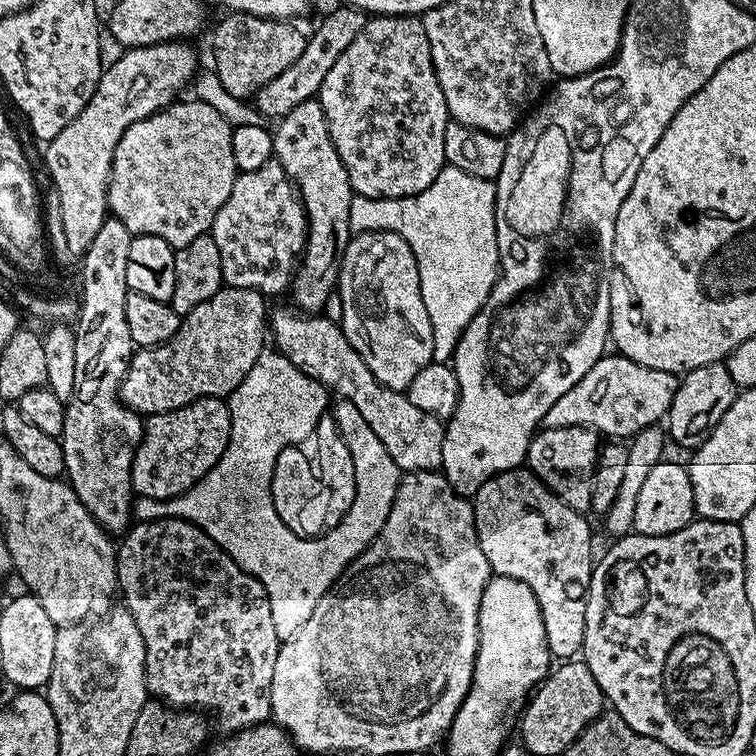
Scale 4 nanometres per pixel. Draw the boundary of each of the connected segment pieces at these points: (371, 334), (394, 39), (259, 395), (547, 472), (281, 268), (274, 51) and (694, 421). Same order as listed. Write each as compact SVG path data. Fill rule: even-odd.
M358 232L348 241L340 260L338 291L342 298L342 320L339 324L350 346L366 362L370 374L390 390L404 392L414 382L418 370L433 363L434 330L430 330L430 314L422 302L422 286L414 250L397 232Z
M373 15L368 19L362 34L358 34L358 38L342 50L338 62L330 66L330 74L326 74L326 82L322 82L318 99L322 110L326 110L334 150L338 150L338 158L342 158L346 166L346 174L350 174L350 186L355 195L391 200L417 196L432 185L446 166L444 143L450 117L434 70L430 38L426 38L426 26L420 16Z
M266 350L254 362L254 366L242 378L242 382L232 395L227 397L226 403L230 410L230 438L222 458L200 479L190 490L186 490L181 496L175 496L169 500L155 500L154 498L140 498L134 504L134 516L137 521L165 520L171 516L175 520L189 520L194 526L198 526L210 538L214 538L216 545L228 555L242 570L246 570L266 590L270 598L270 615L274 617L274 630L278 630L281 641L292 637L301 626L314 614L314 606L318 606L329 590L332 583L341 576L374 542L374 538L382 530L386 518L390 514L390 506L394 506L396 491L400 485L401 471L394 458L386 454L386 446L378 442L378 434L366 426L366 418L358 414L358 406L354 406L349 400L341 399L340 405L334 410L337 429L343 442L350 450L350 456L354 462L354 500L346 514L339 519L334 526L320 534L309 534L306 530L297 533L290 530L288 522L280 513L280 471L276 465L278 456L282 450L291 444L301 444L304 439L311 436L320 420L329 411L328 396L330 392L325 385L320 384L314 378L302 374L302 370L295 368L290 361L285 360L279 352Z
M541 427L530 442L526 464L532 475L540 479L562 502L566 502L566 506L584 514L592 507L592 475L596 473L596 460L601 447L601 437L592 428Z
M276 159L268 160L266 166L258 166L258 170L237 175L234 190L222 202L210 235L218 245L222 278L227 287L258 290L266 298L289 291L296 266L304 255L308 219L296 185Z
M227 13L228 17L212 32L212 60L216 76L234 98L247 101L255 97L266 82L278 78L286 66L298 62L306 43L305 33L300 33L295 23L287 20L273 20L250 13Z
M723 362L710 366L698 366L694 370L683 373L678 390L674 394L674 402L670 402L670 410L666 417L666 432L676 444L687 450L695 450L712 432L712 428L720 421L722 414L730 410L736 401L738 389L734 378L730 378L730 370L726 370Z

